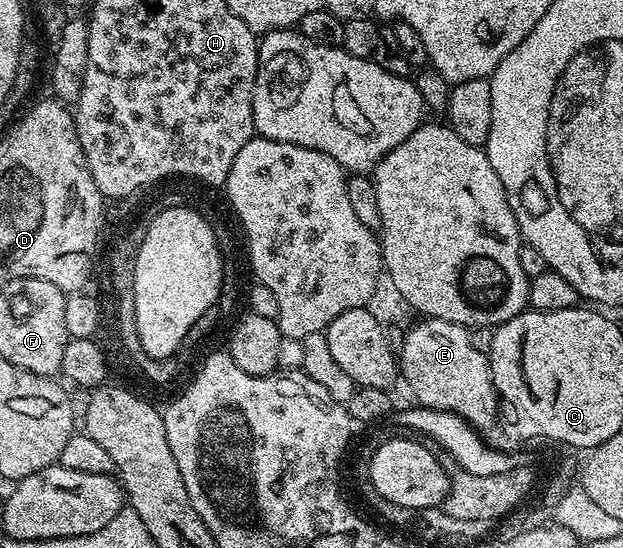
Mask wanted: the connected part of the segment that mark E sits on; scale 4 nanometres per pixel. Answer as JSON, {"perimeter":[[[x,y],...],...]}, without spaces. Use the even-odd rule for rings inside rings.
{"perimeter":[[[424,318],[405,334],[399,354],[400,370],[416,401],[424,408],[454,412],[478,432],[485,433],[499,415],[499,396],[492,383],[490,360],[469,340],[470,330],[439,318]]]}

